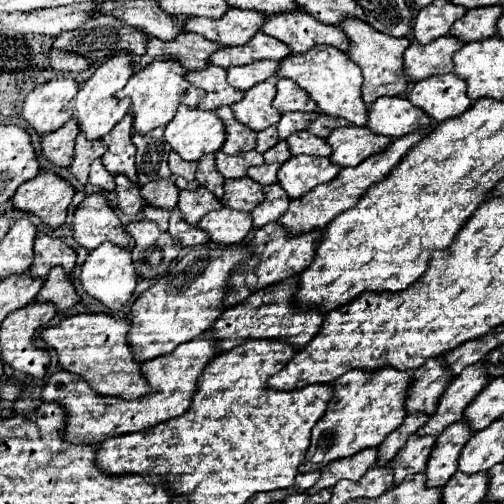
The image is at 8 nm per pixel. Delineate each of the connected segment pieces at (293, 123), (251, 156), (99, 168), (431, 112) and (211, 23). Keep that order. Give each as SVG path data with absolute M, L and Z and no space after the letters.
M284 112L280 122L278 122L278 134L282 140L286 140L292 132L300 132L300 130L308 130L308 124L314 120L314 114L304 114L304 112Z
M256 150L246 154L236 154L236 156L216 152L216 166L226 178L244 178L250 166L260 166L260 164L264 164L264 158Z
M96 158L94 162L92 162L92 168L90 168L90 182L92 184L96 184L96 186L100 186L102 190L106 190L106 192L110 192L110 190L114 190L114 176L104 168L104 164L100 162L100 158Z
M452 72L416 82L406 98L436 122L462 116L472 106L466 96L466 82Z
M230 8L220 20L190 16L186 20L186 30L228 46L244 46L244 42L260 32L260 24L264 24L264 14L254 10Z

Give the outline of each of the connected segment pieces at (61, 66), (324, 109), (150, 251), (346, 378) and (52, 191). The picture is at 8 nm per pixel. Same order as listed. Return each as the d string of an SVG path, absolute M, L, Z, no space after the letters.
M52 50L50 62L52 62L54 70L60 70L64 74L76 74L76 72L82 72L90 66L88 58L74 54L74 52L64 52L64 50Z
M320 46L312 48L306 54L292 54L280 62L278 78L290 78L300 88L308 92L308 96L318 104L318 110L328 116L338 116L354 126L366 126L368 118L368 106L362 100L360 88L362 88L362 72L358 64L352 64L344 52L338 52L332 46Z
M134 220L126 226L126 232L134 238L136 246L132 250L132 260L136 270L140 272L142 278L156 278L160 274L166 272L166 268L170 266L172 260L178 258L178 252L182 250L182 244L178 240L174 240L168 232L162 232L154 222L150 220Z
M386 366L380 368L380 372L352 370L334 380L332 402L328 404L326 414L312 428L306 460L300 464L298 472L312 472L312 468L322 470L332 460L354 456L366 448L376 448L406 418L404 402L408 388L410 374Z
M42 172L28 184L22 184L12 198L18 210L40 216L50 228L60 228L72 202L74 186L54 172Z

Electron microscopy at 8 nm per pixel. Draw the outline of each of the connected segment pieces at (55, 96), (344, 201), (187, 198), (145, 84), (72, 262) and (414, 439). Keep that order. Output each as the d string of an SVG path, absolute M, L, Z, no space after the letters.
M56 76L50 82L36 86L24 102L22 116L38 132L50 134L72 118L66 104L76 96L80 84L72 76Z
M428 130L424 132L412 132L406 134L402 138L396 138L388 150L374 154L370 158L366 158L362 164L358 164L356 168L342 168L340 174L322 186L316 186L312 192L304 194L302 198L296 198L290 202L290 208L286 210L284 216L280 216L280 224L284 224L284 228L288 228L288 232L312 232L312 228L320 228L324 230L332 218L336 218L340 212L352 208L352 204L356 204L360 200L360 196L376 182L380 182L384 176L388 176L388 172L400 162L400 158L404 158L408 154L408 150L420 142L424 136L428 134Z
M200 186L198 190L182 190L178 208L188 224L198 224L204 214L220 210L222 202L216 196L212 196L212 192L208 192L204 186Z
M164 58L164 60L154 60L150 66L142 68L140 72L136 72L128 80L128 84L116 96L132 100L132 114L134 114L134 130L136 132L144 134L144 132L150 132L158 126L166 126L174 118L176 108L180 104L186 104L190 108L198 106L204 92L200 92L200 88L196 88L188 80L184 80L186 74L188 74L188 70L184 70L184 66L176 58Z
M38 234L34 240L34 264L30 274L46 278L54 266L62 266L66 272L72 272L76 266L76 252L60 238Z
M412 434L406 440L404 448L388 462L388 466L392 466L394 470L394 484L400 484L406 476L426 470L426 462L434 442L436 442L434 436L418 436L418 434Z

